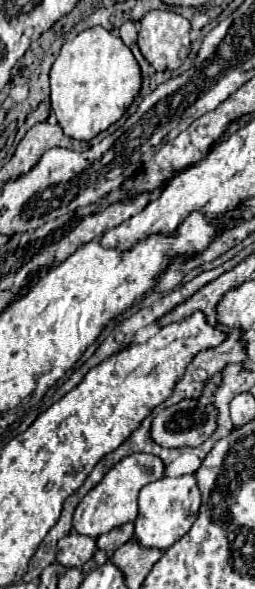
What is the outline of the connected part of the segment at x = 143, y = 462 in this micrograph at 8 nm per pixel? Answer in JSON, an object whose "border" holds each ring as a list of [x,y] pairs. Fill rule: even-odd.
{"border":[[[132,453],[124,459],[120,459],[104,477],[102,481],[90,489],[86,493],[86,497],[78,503],[76,511],[74,511],[74,529],[80,535],[88,535],[88,537],[100,537],[102,533],[112,531],[114,527],[120,527],[124,523],[134,523],[136,515],[138,515],[138,493],[144,485],[158,481],[164,477],[164,461],[156,455],[150,453]]]}

